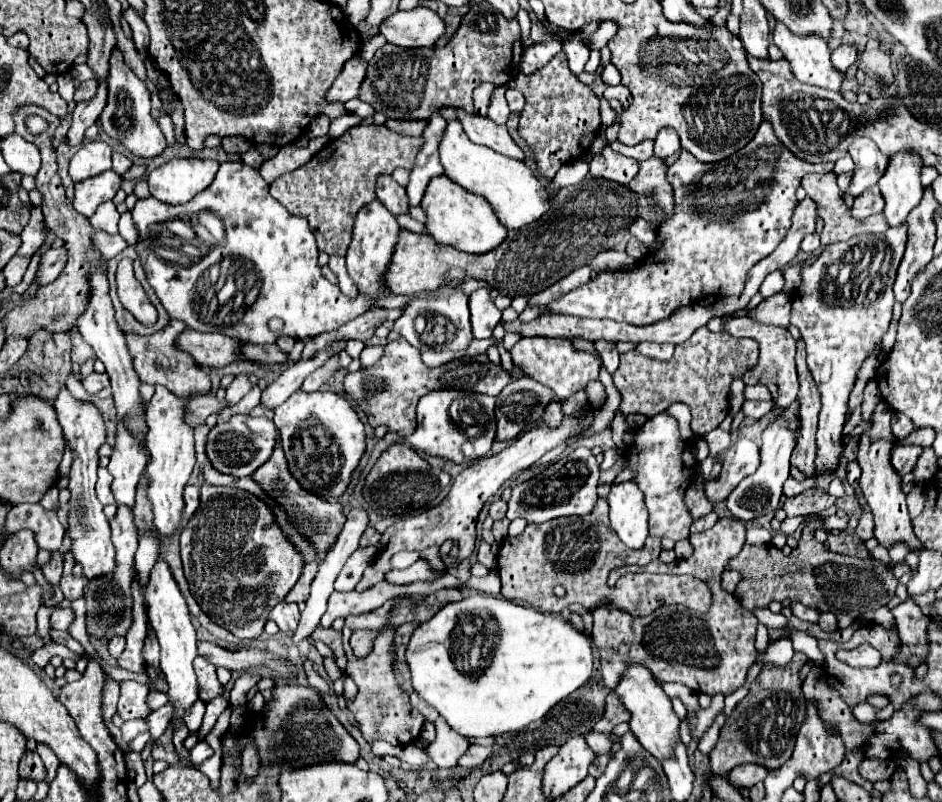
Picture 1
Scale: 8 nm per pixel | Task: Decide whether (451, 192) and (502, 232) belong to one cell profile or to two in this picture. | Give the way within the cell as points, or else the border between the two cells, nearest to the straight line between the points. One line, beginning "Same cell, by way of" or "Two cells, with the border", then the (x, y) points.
Same cell, by way of (466, 220)

